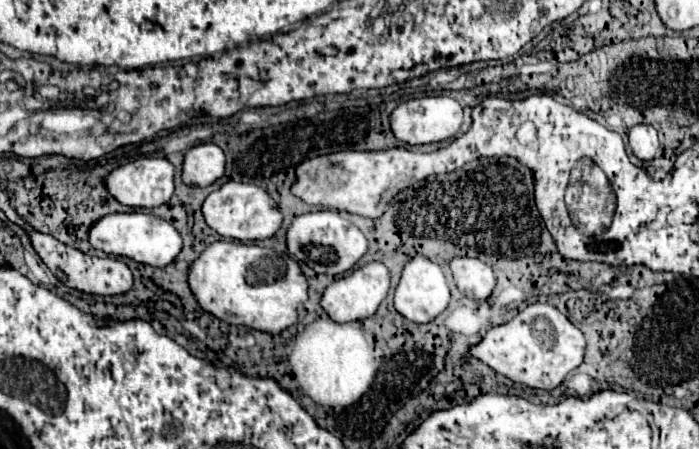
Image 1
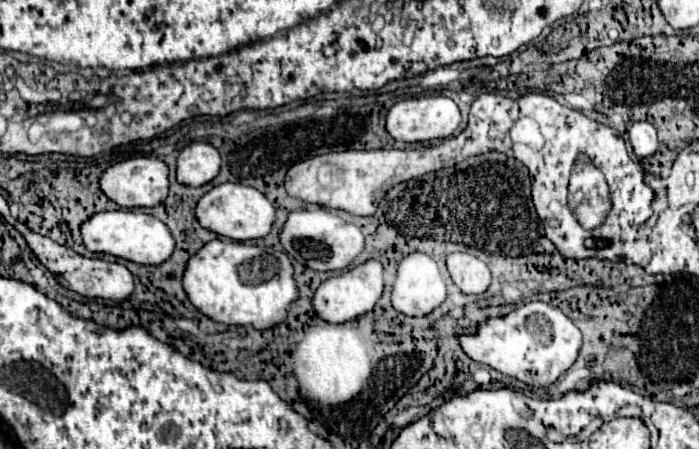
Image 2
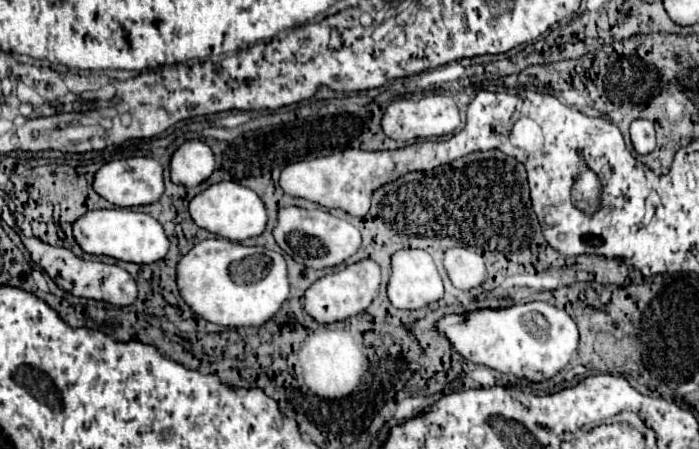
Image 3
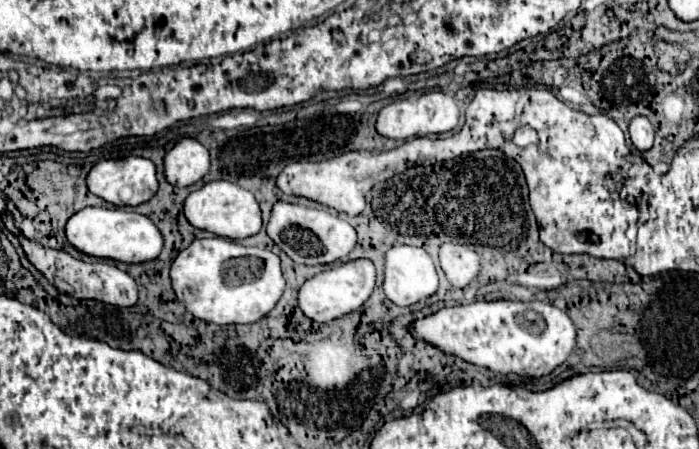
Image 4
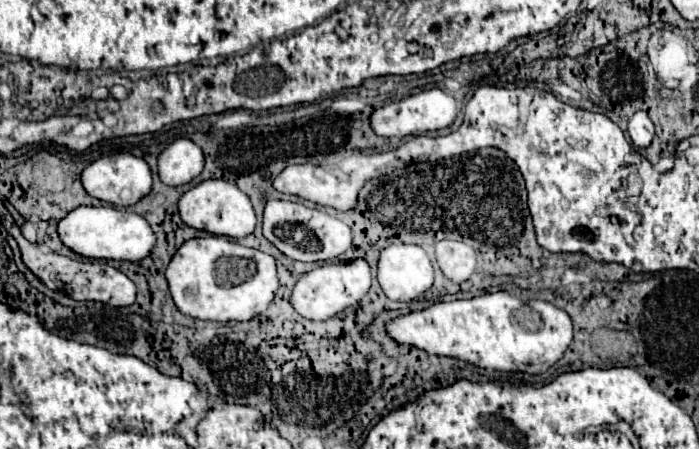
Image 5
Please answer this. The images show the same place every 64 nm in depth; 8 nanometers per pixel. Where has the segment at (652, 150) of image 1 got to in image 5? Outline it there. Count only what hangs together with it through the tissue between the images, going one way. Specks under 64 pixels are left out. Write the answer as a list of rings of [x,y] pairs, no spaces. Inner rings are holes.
[[[636,112],[628,122],[628,134],[638,148],[650,146],[654,138],[654,124],[646,112]]]

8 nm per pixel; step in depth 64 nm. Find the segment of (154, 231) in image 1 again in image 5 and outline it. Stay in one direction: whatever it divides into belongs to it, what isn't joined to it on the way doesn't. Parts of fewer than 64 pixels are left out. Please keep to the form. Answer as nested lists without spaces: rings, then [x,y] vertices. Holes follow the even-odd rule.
[[[78,206],[72,212],[68,212],[60,222],[58,222],[58,238],[66,248],[72,252],[86,256],[86,258],[96,258],[96,260],[142,260],[150,254],[150,250],[156,244],[156,236],[148,222],[128,210],[120,210],[116,206]]]

